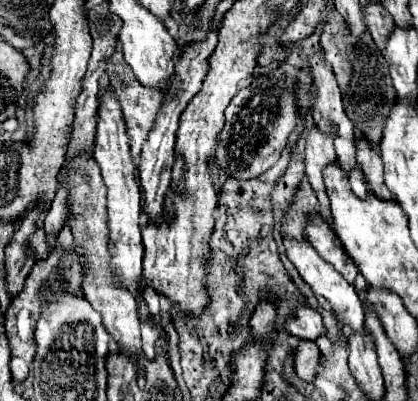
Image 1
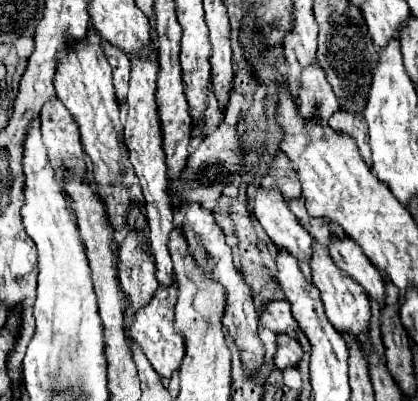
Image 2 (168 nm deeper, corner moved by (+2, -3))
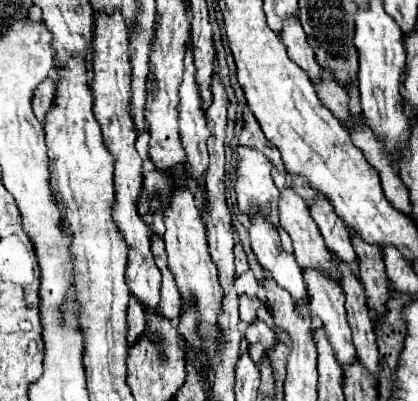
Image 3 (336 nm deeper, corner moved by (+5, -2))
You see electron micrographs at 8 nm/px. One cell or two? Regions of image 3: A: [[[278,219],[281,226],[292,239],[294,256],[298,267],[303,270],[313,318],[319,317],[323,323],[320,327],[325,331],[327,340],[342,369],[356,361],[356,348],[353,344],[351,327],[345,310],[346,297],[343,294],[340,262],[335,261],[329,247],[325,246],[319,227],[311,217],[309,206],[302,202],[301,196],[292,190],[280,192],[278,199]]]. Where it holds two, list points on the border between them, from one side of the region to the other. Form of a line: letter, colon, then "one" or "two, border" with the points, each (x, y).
A: two, border (303, 270), (309, 268), (316, 269), (339, 286)

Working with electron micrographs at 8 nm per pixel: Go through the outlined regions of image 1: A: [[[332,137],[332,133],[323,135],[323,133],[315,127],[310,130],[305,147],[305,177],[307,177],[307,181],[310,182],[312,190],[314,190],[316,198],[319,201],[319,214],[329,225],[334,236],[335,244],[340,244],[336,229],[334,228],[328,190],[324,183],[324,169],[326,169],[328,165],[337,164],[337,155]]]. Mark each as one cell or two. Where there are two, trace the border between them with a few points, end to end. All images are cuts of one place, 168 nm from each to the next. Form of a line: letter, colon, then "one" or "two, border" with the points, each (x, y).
A: one

